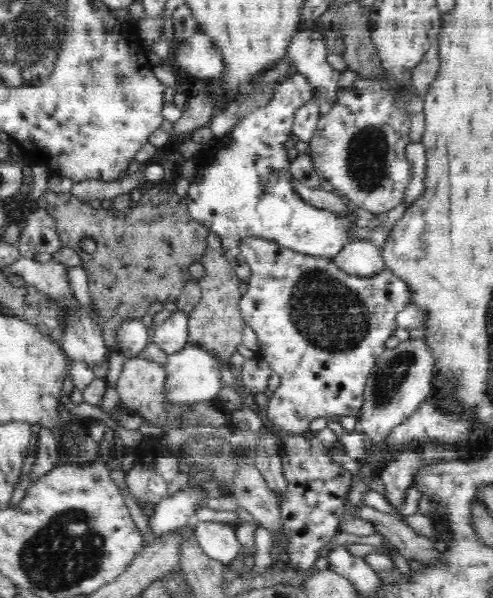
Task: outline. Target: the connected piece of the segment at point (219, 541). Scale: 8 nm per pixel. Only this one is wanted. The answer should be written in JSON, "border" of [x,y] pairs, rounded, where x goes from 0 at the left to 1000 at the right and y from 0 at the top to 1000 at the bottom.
{"border":[[[406,873],[394,888],[410,921],[424,933],[462,945],[491,918],[479,900],[479,885],[477,876]]]}

